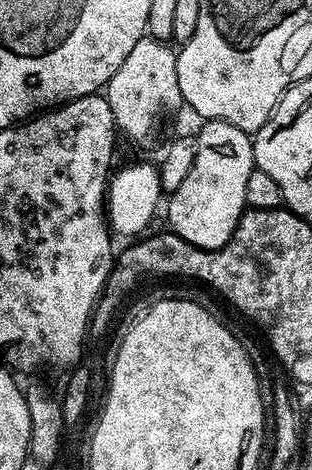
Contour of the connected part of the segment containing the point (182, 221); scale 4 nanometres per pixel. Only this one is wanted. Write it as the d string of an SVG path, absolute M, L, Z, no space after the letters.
M207 120L201 126L203 128L196 132L195 161L184 182L175 192L169 193L164 216L166 212L169 227L177 236L197 248L213 250L223 248L230 241L248 207L248 174L256 167L254 141L251 133L223 120Z

